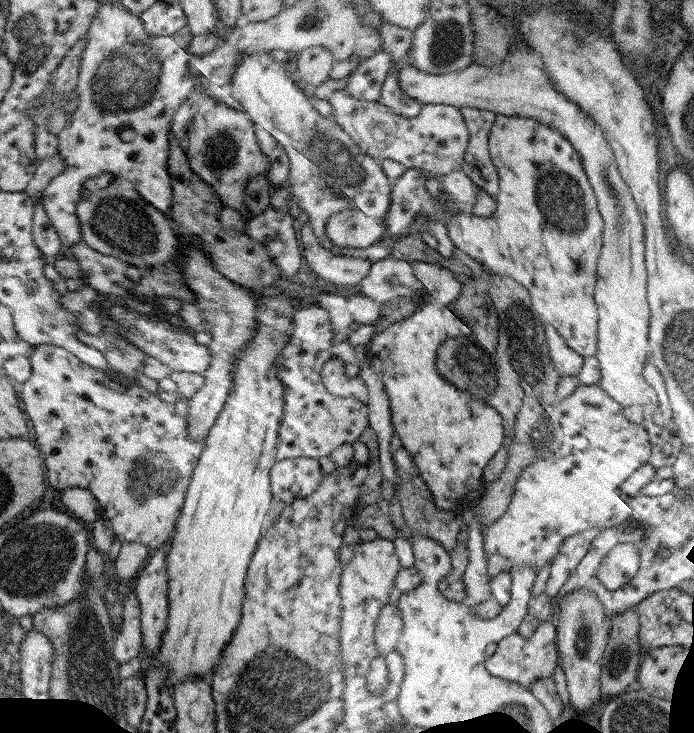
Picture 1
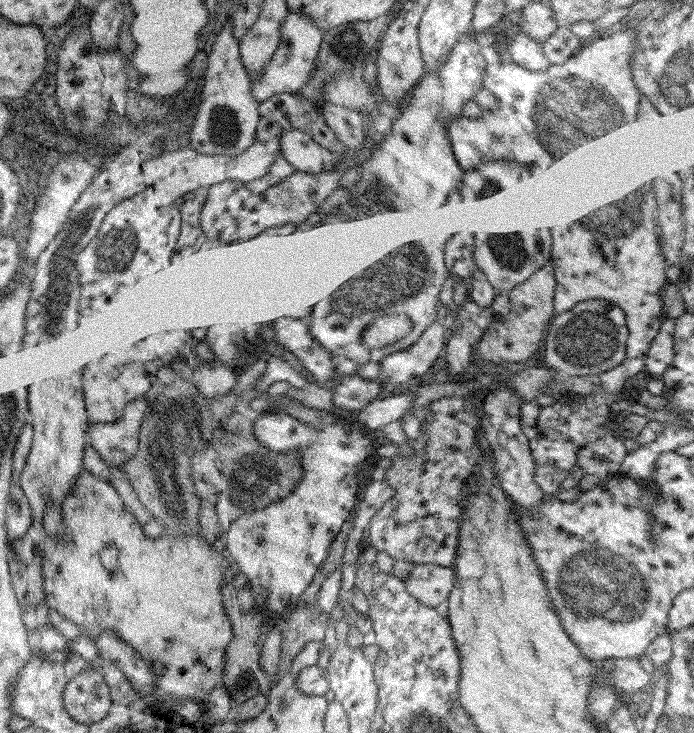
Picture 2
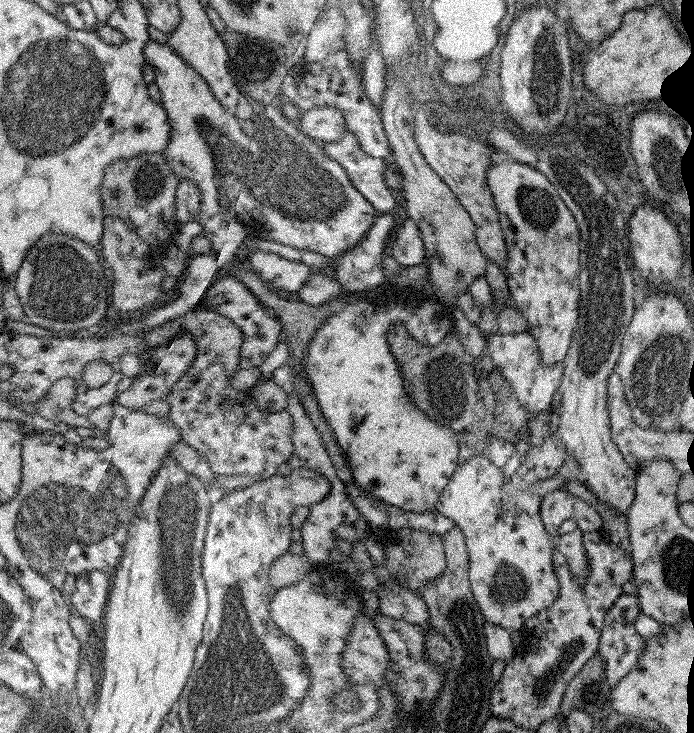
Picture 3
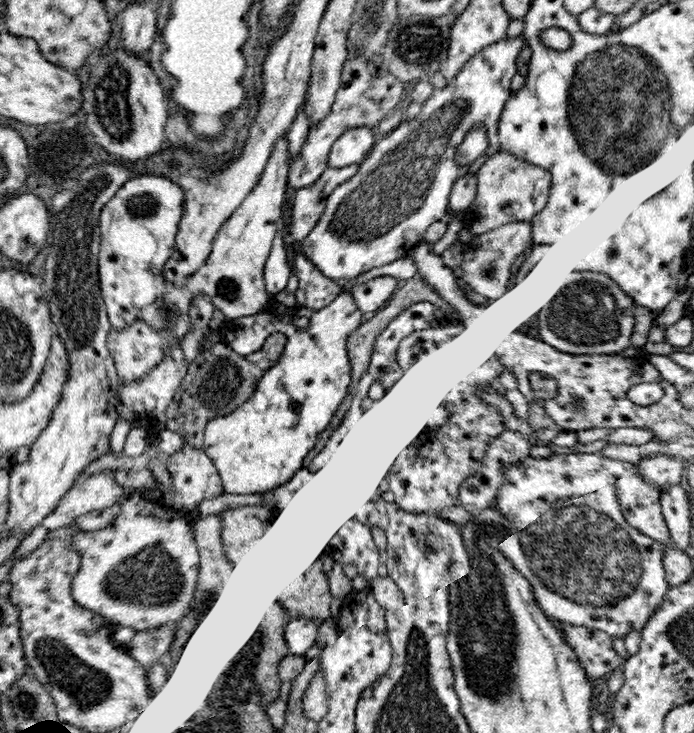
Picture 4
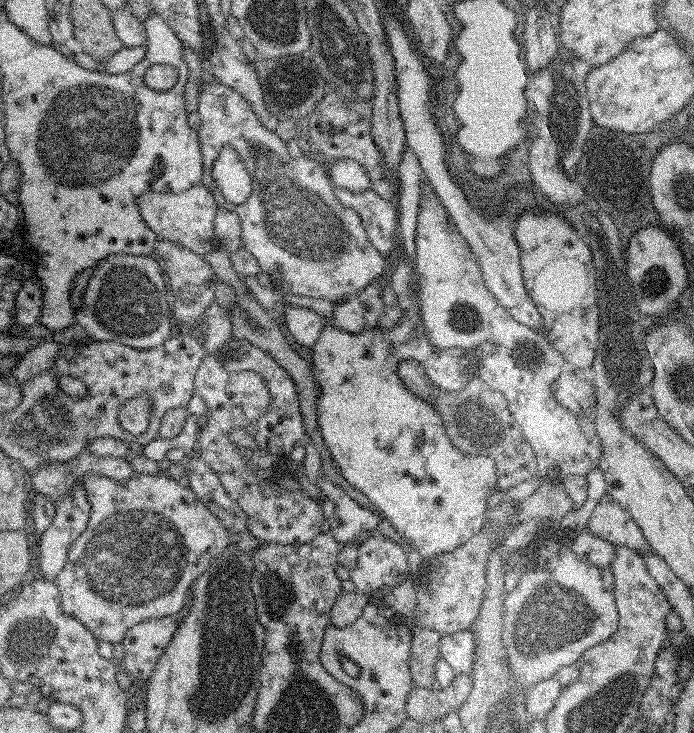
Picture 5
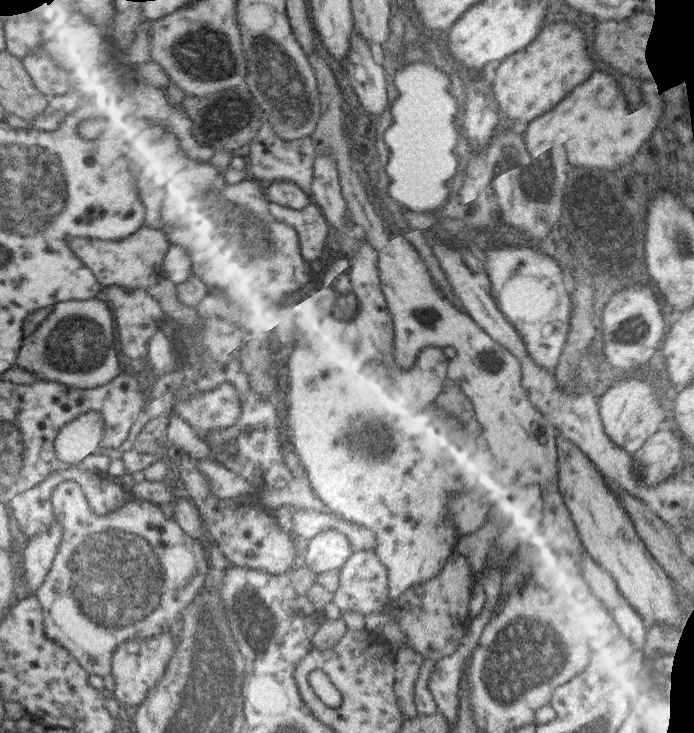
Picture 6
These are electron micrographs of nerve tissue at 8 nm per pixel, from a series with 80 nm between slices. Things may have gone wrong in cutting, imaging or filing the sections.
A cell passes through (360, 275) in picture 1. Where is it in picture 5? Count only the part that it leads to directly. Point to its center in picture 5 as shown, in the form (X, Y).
(307, 326)

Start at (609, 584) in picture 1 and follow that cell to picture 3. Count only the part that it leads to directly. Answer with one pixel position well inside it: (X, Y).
(511, 557)

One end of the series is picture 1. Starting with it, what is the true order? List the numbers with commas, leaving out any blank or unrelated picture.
1, 2, 3, 4, 5, 6

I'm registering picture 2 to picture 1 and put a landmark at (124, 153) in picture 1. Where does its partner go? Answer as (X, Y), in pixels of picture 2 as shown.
(595, 273)

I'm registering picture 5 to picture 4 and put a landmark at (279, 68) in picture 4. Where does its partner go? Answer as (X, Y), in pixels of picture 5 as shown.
(428, 84)

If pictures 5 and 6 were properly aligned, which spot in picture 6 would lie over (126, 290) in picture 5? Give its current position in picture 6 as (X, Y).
(72, 332)

